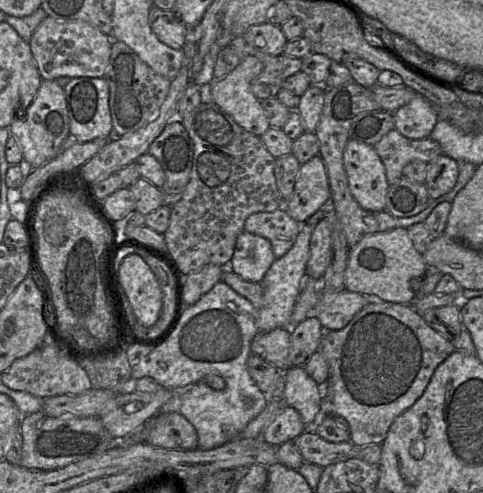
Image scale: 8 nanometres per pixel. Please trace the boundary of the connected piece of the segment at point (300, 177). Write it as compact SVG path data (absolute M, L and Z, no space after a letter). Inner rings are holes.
M316 155L300 166L291 199L284 204L288 215L304 224L318 210L330 202L330 185L326 166Z

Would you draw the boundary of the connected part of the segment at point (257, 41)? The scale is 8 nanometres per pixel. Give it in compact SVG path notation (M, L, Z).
M268 21L250 26L243 37L250 46L270 55L282 54L287 43L281 27Z

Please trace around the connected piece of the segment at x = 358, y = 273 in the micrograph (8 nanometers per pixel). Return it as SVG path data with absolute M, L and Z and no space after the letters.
M395 228L384 232L369 233L350 248L345 272L345 289L365 296L376 296L385 302L411 304L416 298L413 283L421 281L427 267L423 255L414 248L407 229Z

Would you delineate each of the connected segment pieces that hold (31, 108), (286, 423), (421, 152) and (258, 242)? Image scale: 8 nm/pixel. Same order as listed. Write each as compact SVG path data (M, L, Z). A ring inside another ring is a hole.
M42 80L31 104L16 115L8 129L21 148L23 160L33 169L55 158L63 149L70 134L64 88L55 80Z
M291 406L284 410L266 427L261 438L273 446L293 441L307 430L301 415Z
M396 129L384 135L373 148L385 166L389 185L403 177L403 168L409 162L420 160L429 163L444 154L440 145L431 138L409 139Z
M243 231L237 237L228 269L246 281L260 283L275 259L268 239Z

